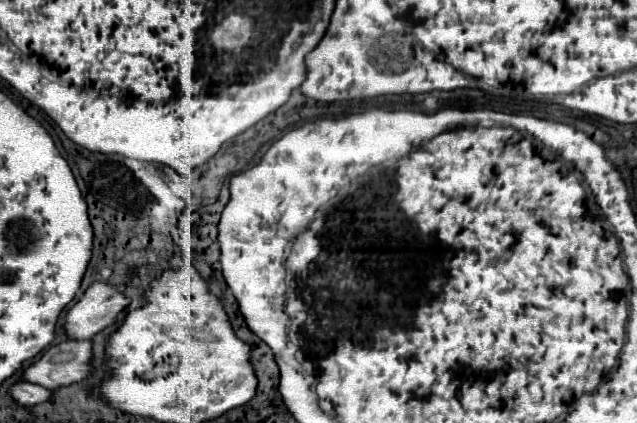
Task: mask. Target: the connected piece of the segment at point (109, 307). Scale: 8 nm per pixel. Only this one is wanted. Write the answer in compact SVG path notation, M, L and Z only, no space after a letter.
M94 282L82 300L78 300L66 316L66 332L76 340L90 340L104 328L112 326L120 312L132 306L132 300L118 288Z

